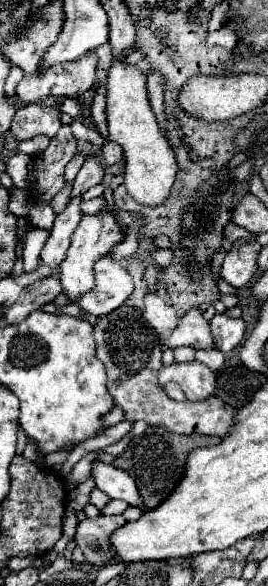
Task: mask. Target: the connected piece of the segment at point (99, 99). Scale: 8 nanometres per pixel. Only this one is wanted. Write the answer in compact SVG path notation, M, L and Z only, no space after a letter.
M99 86L95 92L95 98L93 98L93 104L91 104L91 116L99 126L99 134L107 138L107 128L103 126L103 110L105 110L105 88Z

